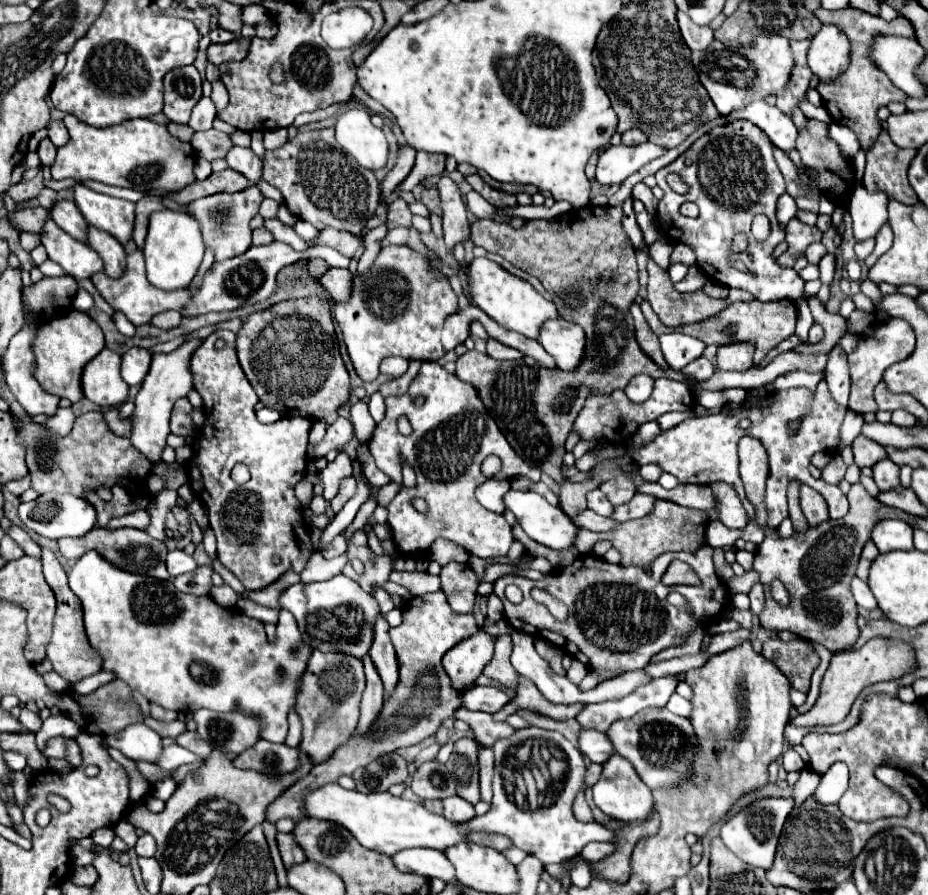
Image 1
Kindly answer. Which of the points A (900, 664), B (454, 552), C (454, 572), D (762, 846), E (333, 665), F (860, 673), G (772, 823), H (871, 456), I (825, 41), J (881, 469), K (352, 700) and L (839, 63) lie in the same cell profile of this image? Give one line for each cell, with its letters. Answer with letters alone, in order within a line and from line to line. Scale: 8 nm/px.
A F
B
C
D G
E K
H
I L
J

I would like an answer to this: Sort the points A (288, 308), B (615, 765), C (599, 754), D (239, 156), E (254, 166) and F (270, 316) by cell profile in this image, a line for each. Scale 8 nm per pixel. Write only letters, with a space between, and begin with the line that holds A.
A F
B
C
D E

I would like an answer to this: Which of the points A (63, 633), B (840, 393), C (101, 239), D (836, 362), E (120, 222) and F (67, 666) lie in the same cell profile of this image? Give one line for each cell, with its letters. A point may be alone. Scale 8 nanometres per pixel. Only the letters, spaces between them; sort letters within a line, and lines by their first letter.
A F
B D
C
E

